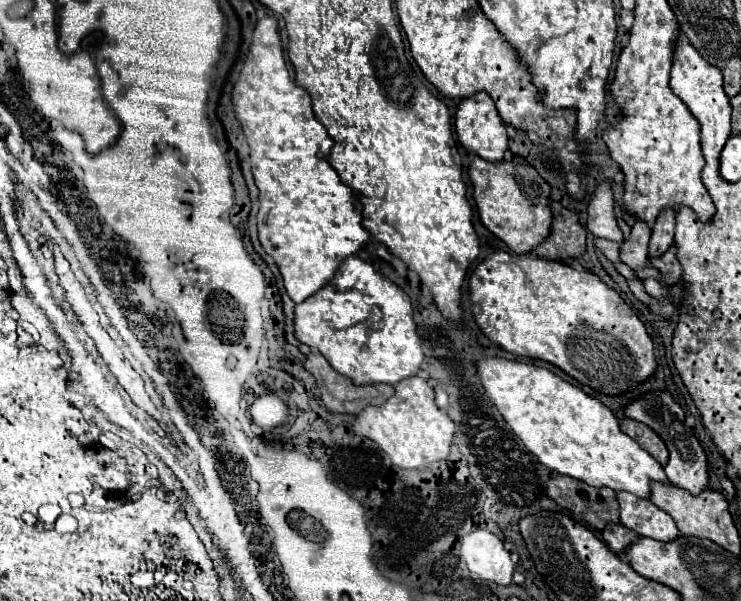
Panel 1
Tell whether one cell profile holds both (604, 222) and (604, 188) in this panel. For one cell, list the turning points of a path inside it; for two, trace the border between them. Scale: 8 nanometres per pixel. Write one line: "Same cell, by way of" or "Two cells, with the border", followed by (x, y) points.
Same cell, by way of (601, 205)

